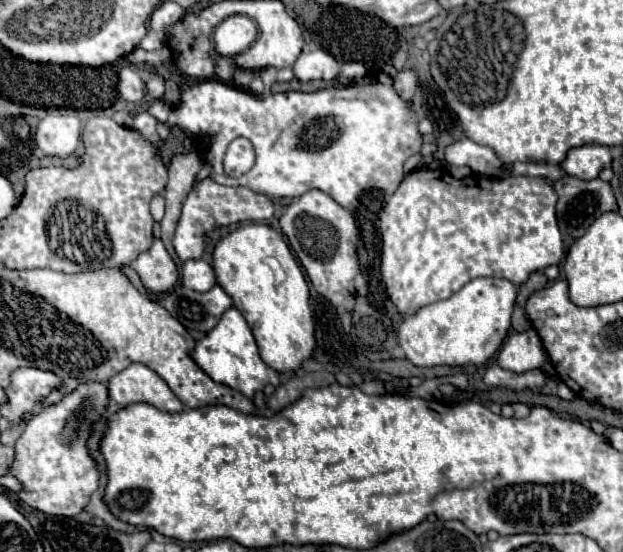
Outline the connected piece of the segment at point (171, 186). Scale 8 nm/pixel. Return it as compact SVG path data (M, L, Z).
M190 151L184 155L174 155L170 161L170 179L166 185L166 215L160 223L162 227L162 241L166 245L166 251L172 255L172 259L176 261L178 269L182 267L182 261L178 259L174 247L172 247L172 237L174 237L174 229L176 223L180 219L180 209L184 199L188 197L192 183L198 175L198 171L204 167L204 159L202 153Z

